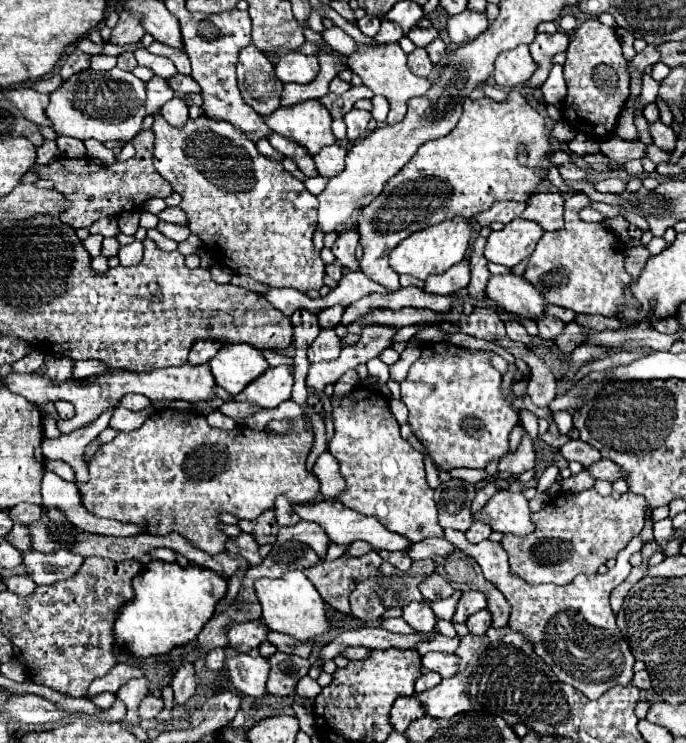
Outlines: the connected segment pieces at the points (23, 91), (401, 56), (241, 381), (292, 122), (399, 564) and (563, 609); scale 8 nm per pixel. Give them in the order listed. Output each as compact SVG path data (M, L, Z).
M13 88L7 92L9 100L13 100L13 104L21 110L21 114L37 124L37 126L51 126L49 118L45 116L45 108L49 104L49 96L47 94L39 94L33 88Z
M393 42L393 44L375 44L375 46L357 44L357 50L347 56L347 64L373 94L381 94L389 100L391 110L389 110L389 116L387 116L387 124L401 122L405 112L407 112L407 100L413 98L413 96L425 94L431 86L431 82L427 78L419 78L419 76L413 76L409 72L407 54L401 50L401 46L397 42Z
M225 344L209 366L215 382L229 394L239 394L249 382L269 368L261 350L251 344Z
M307 100L291 108L277 108L273 114L263 116L265 124L289 140L305 146L309 154L317 154L323 146L335 144L337 138L331 130L331 114L319 100Z
M381 550L379 556L381 556L383 562L393 564L393 566L395 566L397 570L401 570L401 572L407 572L407 570L411 568L411 564L413 564L413 562L409 560L407 552L387 552L387 550Z
M451 528L445 530L445 538L461 552L471 556L481 566L485 580L489 580L507 598L511 606L509 626L515 632L521 632L533 644L535 654L555 672L555 676L561 682L571 684L589 700L595 700L605 690L617 684L627 686L631 682L635 658L629 652L629 646L615 624L615 614L609 606L609 594L629 576L631 572L629 556L643 548L641 536L635 536L629 542L629 546L623 552L619 552L617 564L607 574L603 576L579 574L567 586L555 586L555 584L531 586L519 576L513 576L509 570L505 570L503 564L507 552L497 542L483 540L479 544L469 544L463 532Z

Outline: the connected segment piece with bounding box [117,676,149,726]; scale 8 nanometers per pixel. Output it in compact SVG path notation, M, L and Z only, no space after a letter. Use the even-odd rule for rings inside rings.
M135 678L135 680L129 680L127 684L123 684L117 692L117 698L123 700L127 704L127 716L125 720L131 724L131 726L139 726L141 724L141 718L137 714L137 706L139 702L149 694L149 678Z

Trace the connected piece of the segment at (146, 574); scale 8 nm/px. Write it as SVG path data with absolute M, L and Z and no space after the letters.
M151 560L143 572L139 572L133 578L133 590L135 600L125 604L121 608L121 614L115 620L115 640L119 646L125 646L131 650L137 658L149 658L167 654L175 646L183 646L197 638L201 628L207 624L209 616L213 616L217 602L221 602L227 594L227 578L219 576L217 572L201 566L187 566L181 568L175 562L163 562L163 560Z

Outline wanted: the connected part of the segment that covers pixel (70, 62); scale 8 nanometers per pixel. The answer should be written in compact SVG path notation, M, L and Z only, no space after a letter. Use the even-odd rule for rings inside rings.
M75 50L71 56L65 58L63 68L61 68L61 72L59 72L61 78L63 78L63 80L69 80L73 74L77 74L77 72L81 72L81 70L87 70L87 68L89 68L89 60L91 60L91 56L83 54L81 50Z

